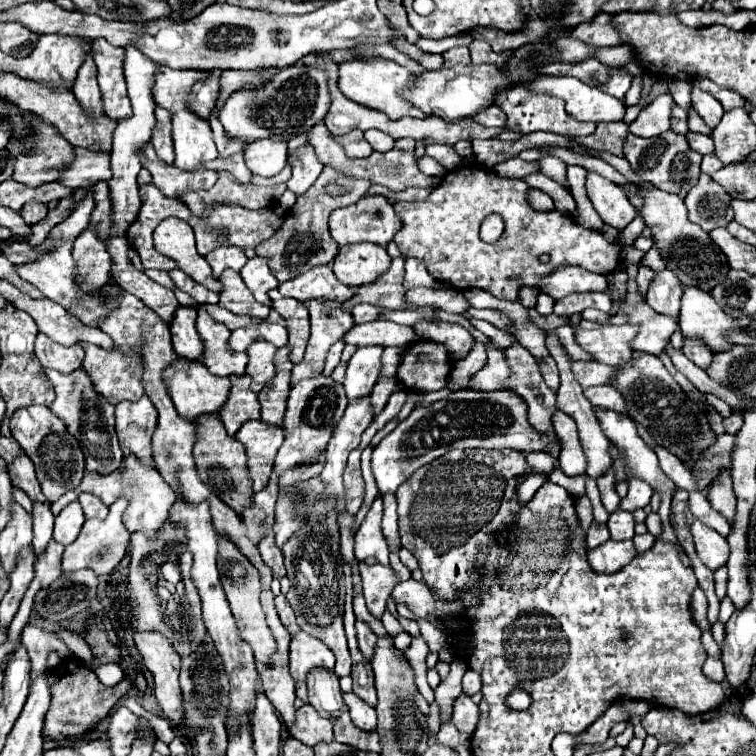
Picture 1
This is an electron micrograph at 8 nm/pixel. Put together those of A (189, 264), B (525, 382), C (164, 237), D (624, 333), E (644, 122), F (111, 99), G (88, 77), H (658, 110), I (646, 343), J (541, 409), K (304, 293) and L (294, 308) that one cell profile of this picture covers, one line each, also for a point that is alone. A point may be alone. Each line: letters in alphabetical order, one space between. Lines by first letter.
A C
B J
D
E H
F
G
I
K
L

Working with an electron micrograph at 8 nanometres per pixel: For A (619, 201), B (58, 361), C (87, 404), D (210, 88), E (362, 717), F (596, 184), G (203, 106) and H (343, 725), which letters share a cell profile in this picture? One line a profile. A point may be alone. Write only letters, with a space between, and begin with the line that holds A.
A F
B
C
D G
E
H

